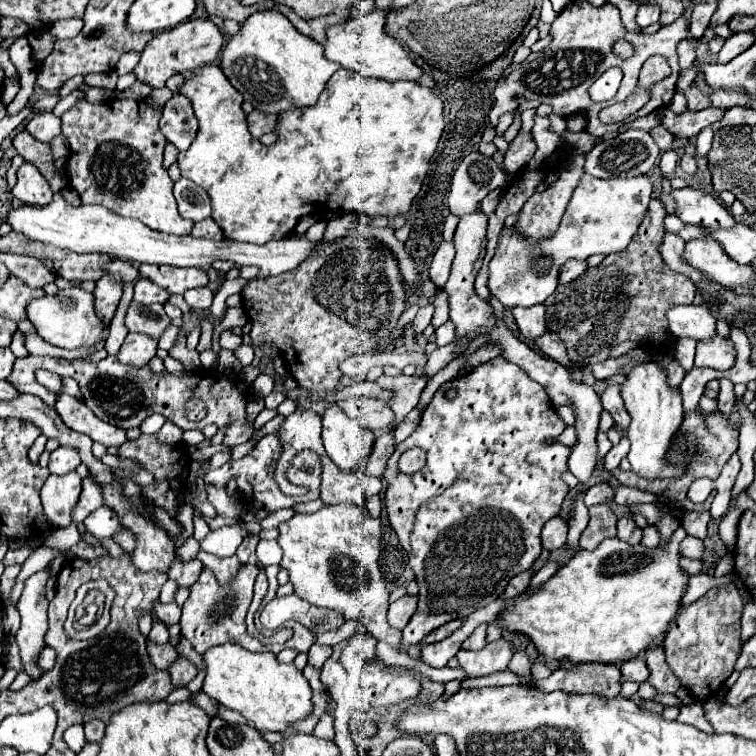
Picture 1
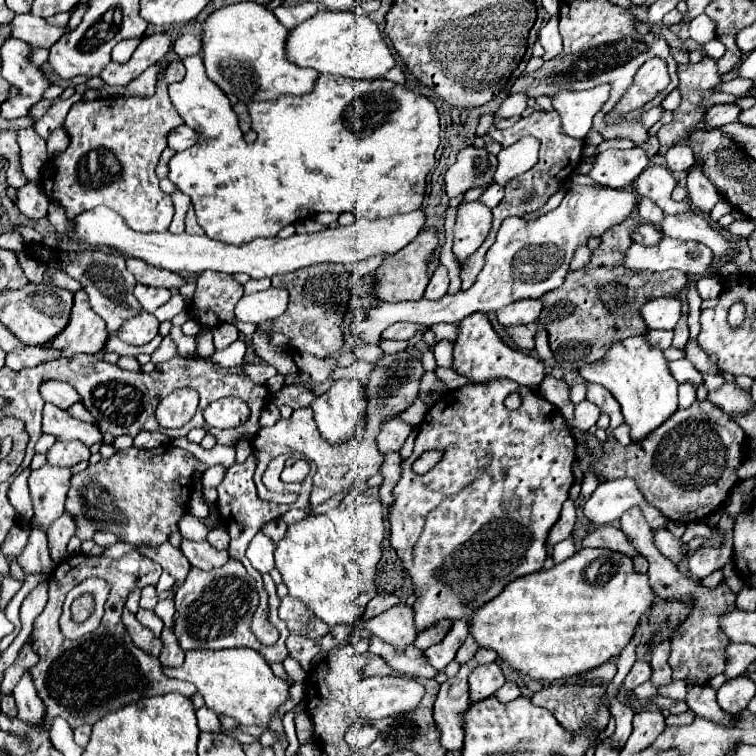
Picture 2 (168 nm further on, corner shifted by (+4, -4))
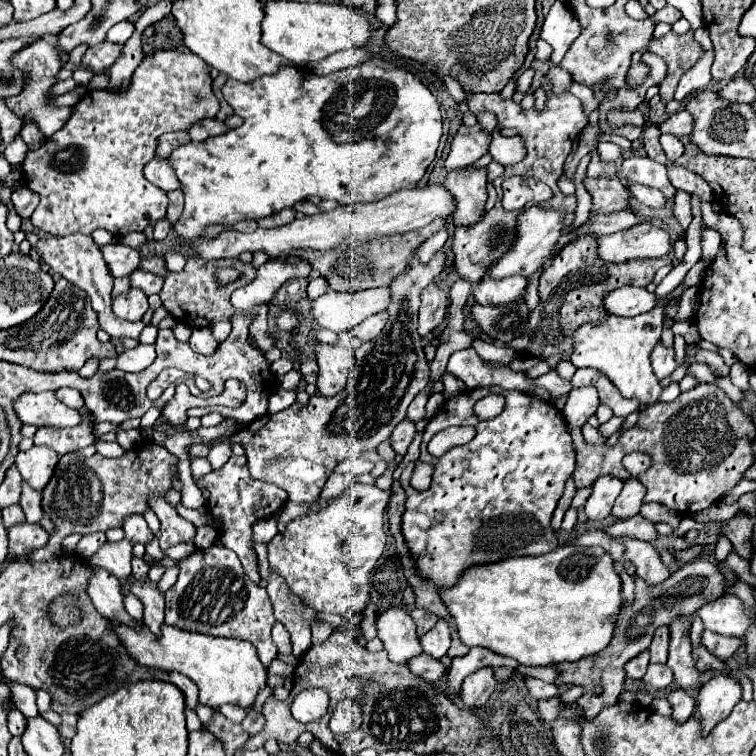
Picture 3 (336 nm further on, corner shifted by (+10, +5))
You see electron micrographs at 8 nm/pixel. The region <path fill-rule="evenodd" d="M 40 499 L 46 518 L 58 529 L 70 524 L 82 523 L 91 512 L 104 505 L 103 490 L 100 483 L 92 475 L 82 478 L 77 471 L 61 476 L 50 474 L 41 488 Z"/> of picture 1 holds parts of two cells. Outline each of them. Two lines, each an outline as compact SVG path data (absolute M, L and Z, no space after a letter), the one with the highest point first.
M77 471L67 475L50 474L40 491L40 499L46 518L55 528L72 524L75 505L82 491L82 477Z
M87 475L86 478L82 478L82 491L78 503L75 505L72 524L82 523L91 512L103 505L103 490L100 483L92 475Z

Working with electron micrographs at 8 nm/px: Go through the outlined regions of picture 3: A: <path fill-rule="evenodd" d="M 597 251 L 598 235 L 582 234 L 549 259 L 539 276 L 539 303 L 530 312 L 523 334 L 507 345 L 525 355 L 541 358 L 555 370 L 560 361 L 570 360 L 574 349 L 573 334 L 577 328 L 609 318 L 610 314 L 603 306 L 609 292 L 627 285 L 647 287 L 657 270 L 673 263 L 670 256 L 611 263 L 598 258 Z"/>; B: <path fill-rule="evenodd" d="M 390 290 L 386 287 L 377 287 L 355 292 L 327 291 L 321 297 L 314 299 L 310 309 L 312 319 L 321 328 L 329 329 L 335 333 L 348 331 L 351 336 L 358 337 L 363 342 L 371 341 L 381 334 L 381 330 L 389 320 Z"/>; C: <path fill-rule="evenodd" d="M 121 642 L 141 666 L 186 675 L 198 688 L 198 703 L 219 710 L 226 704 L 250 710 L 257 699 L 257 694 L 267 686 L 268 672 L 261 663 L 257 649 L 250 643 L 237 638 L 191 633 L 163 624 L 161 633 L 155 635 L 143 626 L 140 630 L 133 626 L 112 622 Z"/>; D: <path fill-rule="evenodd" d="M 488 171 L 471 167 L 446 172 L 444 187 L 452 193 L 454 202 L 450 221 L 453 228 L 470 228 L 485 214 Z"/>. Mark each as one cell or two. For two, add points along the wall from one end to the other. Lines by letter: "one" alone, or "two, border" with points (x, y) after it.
A: one
B: two, border (386, 311), (380, 310), (375, 314), (369, 315), (353, 326), (348, 332)
C: one
D: one

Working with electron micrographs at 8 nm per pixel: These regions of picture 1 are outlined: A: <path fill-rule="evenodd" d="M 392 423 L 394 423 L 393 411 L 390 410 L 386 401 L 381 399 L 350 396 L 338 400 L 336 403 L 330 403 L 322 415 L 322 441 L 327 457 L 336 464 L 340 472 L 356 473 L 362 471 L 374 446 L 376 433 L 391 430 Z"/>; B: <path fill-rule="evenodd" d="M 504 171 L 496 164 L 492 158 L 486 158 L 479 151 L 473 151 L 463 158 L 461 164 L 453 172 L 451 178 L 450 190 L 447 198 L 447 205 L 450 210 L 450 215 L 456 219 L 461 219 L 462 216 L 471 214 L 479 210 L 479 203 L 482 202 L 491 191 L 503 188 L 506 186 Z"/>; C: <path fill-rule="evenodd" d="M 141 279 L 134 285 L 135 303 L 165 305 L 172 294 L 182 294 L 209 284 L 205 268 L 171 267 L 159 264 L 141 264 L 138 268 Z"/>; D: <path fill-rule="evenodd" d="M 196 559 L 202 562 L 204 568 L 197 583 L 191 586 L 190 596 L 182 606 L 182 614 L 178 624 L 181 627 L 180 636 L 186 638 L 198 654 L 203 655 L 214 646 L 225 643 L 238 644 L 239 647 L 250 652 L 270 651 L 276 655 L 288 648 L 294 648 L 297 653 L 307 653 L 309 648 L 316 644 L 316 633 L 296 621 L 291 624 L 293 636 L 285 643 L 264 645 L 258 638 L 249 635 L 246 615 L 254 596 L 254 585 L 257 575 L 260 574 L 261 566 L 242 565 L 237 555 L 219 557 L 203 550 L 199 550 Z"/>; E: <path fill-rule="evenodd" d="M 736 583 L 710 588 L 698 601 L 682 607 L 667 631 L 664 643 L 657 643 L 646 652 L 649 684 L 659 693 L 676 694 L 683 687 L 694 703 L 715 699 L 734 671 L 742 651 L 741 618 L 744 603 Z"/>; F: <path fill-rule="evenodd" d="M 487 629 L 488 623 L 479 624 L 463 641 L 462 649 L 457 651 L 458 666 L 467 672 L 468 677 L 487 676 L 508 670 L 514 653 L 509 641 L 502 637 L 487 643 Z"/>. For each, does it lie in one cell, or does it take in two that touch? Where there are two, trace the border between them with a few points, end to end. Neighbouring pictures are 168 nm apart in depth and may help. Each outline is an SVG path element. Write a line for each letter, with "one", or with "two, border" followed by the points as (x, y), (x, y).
A: two, border (336, 402), (347, 415), (355, 417), (376, 432)
B: one
C: two, border (141, 278), (143, 276), (151, 279), (170, 294)
D: two, border (242, 565), (234, 579), (224, 586), (216, 580), (214, 574), (207, 567), (204, 568)
E: two, border (662, 643), (667, 666), (677, 678), (681, 687)
F: two, border (487, 645), (478, 650), (462, 649)

